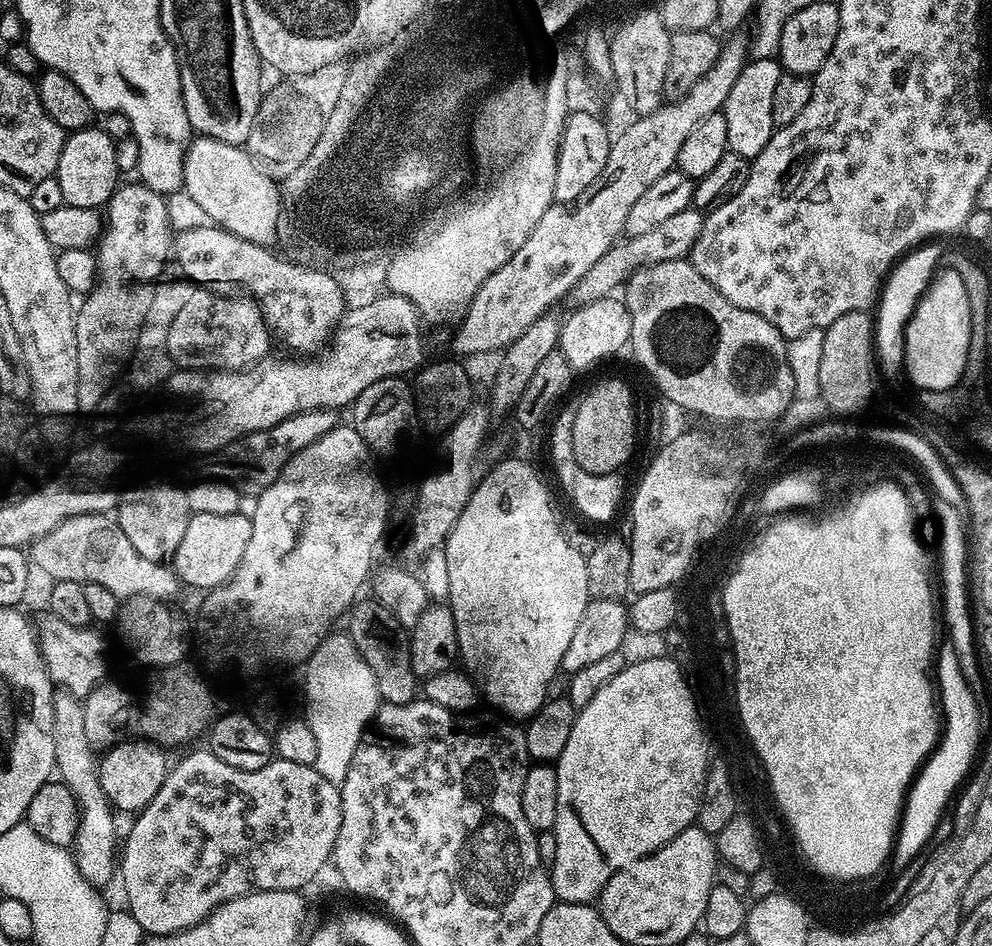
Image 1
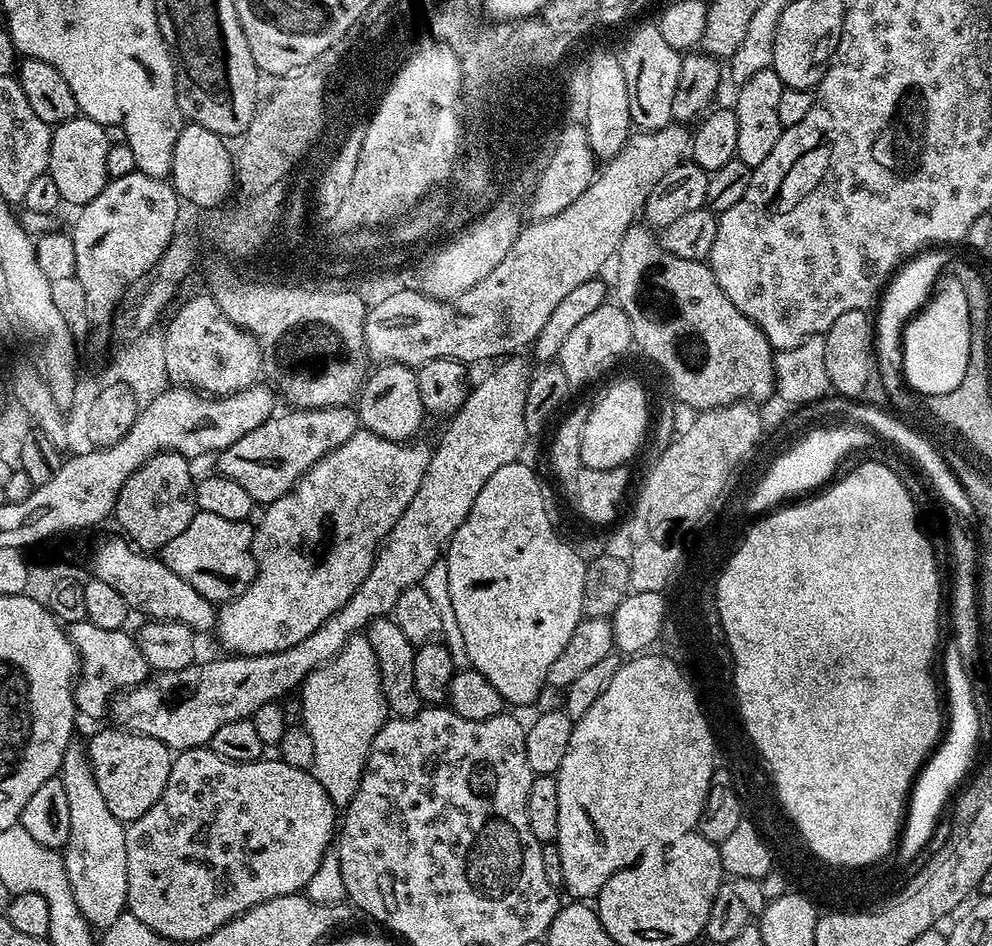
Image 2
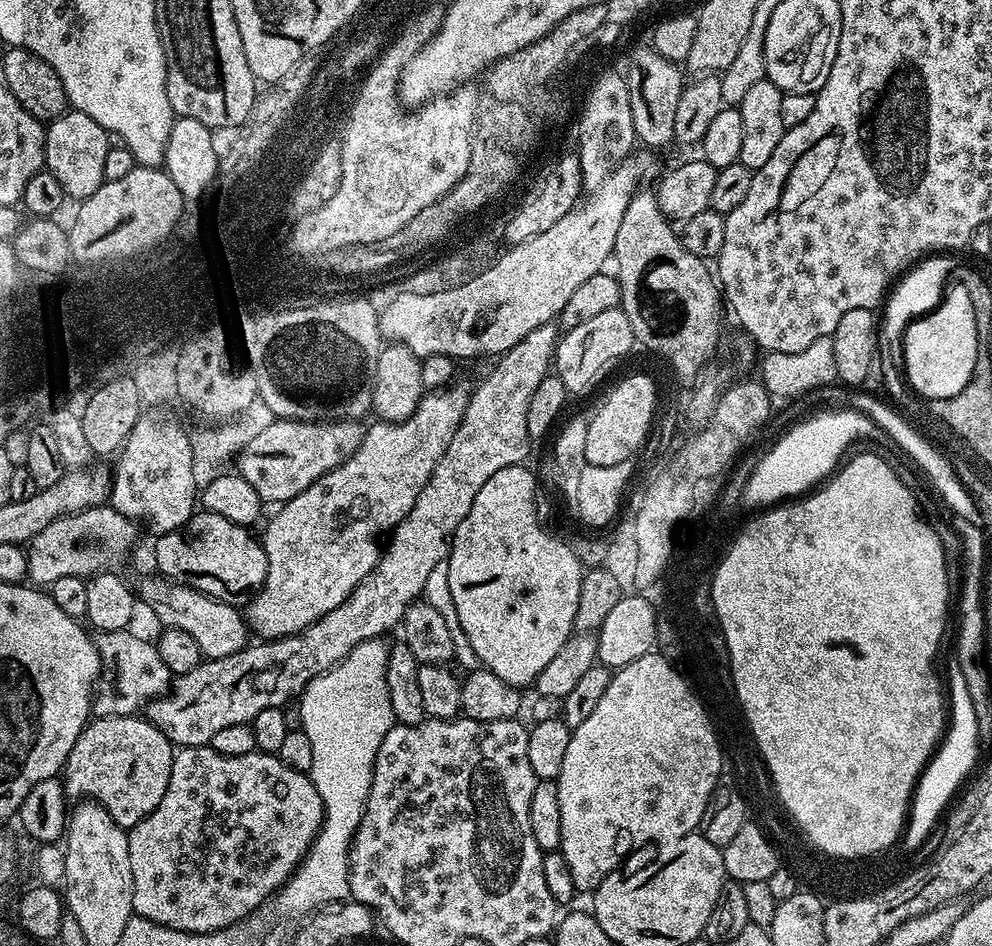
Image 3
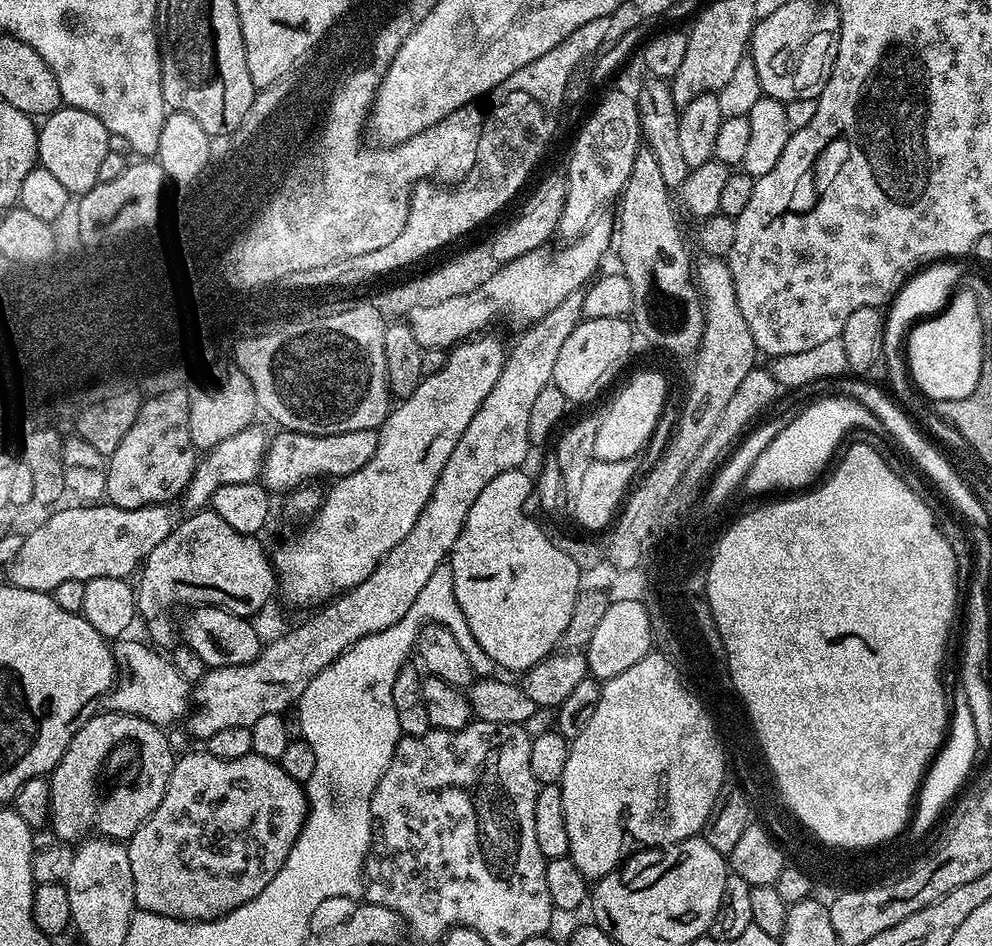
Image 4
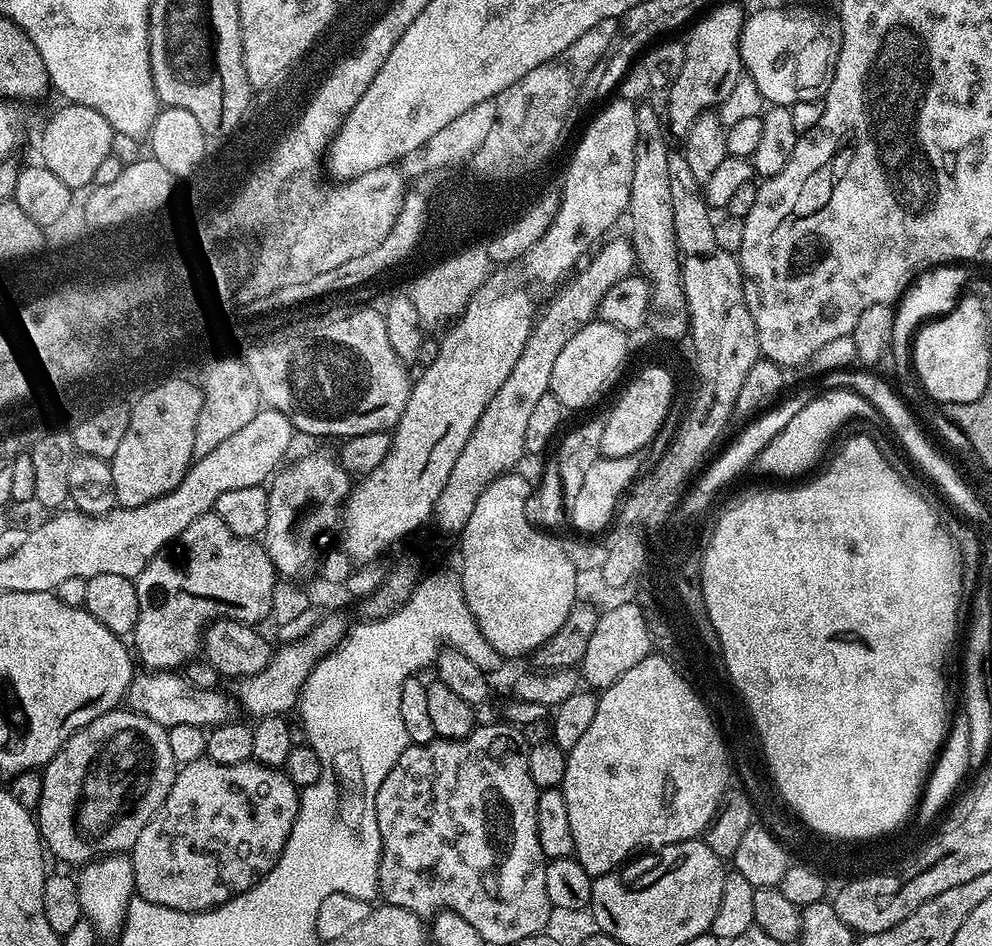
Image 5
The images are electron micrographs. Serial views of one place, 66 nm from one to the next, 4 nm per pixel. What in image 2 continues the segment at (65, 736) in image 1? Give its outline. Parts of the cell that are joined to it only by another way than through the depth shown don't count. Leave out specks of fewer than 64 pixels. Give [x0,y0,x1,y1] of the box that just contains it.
[58,743,128,930]

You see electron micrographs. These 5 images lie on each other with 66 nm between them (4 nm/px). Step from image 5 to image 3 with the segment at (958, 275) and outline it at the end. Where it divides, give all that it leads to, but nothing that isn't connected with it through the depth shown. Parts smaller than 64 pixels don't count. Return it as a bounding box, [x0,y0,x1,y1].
[877,254,957,410]

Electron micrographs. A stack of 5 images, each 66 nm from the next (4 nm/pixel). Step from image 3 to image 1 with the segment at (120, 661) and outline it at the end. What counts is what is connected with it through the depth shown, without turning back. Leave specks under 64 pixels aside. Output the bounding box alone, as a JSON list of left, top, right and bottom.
[34,610,108,698]

